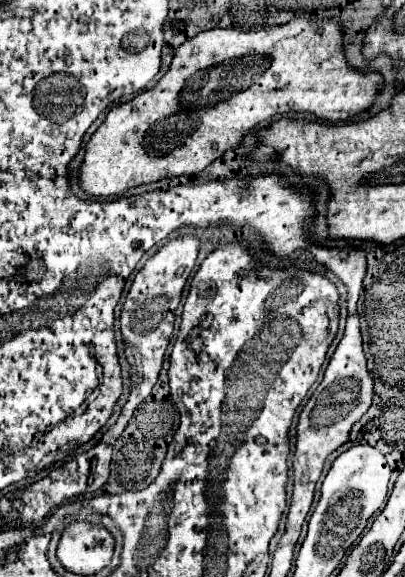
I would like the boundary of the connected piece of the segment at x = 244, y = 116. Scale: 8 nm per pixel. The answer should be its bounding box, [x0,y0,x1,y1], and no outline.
[80,17,384,195]

